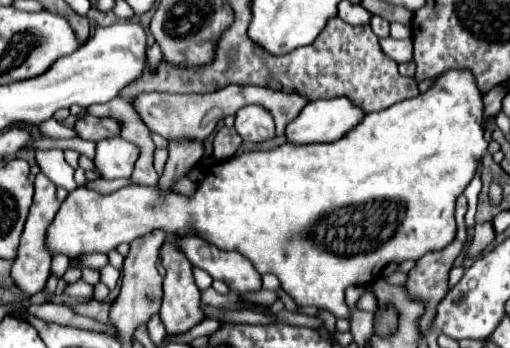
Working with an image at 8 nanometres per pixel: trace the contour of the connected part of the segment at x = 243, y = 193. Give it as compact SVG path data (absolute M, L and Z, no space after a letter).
M455 68L447 70L441 74L433 86L425 92L419 94L411 100L397 102L395 106L389 106L379 112L371 112L365 116L361 124L355 126L355 130L347 132L341 140L331 142L331 144L283 144L275 146L271 150L251 150L251 152L241 152L231 160L223 160L207 168L203 182L199 182L197 190L191 196L185 194L175 194L175 192L163 192L159 186L127 186L121 188L113 194L99 194L91 188L77 188L69 192L65 202L61 204L53 224L47 230L47 246L51 254L63 252L69 258L75 258L79 254L87 252L111 252L123 242L133 242L135 238L141 238L149 232L163 230L165 234L175 234L175 236L197 236L203 238L205 242L213 242L221 250L235 250L241 252L251 260L255 270L259 274L275 274L281 282L281 288L297 302L297 306L317 306L329 310L335 318L351 318L351 310L345 304L345 290L347 286L367 286L375 282L375 278L383 272L383 268L389 262L403 262L403 260L419 260L425 252L429 250L441 250L447 244L453 242L455 238L455 200L465 192L469 182L473 180L479 162L483 154L487 152L487 140L483 138L483 102L481 102L481 92L477 88L475 76L467 68Z

